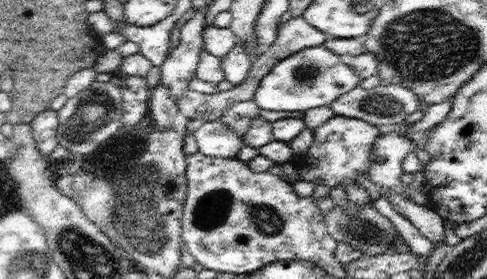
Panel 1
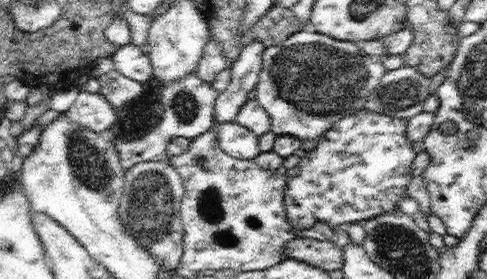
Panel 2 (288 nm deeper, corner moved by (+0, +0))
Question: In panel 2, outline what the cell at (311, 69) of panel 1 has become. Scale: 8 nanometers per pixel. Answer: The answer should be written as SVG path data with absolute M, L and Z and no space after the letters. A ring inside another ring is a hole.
M303 30L291 34L281 46L271 46L263 52L263 68L253 90L257 90L255 100L261 108L265 108L271 132L275 132L275 136L283 134L293 136L297 140L319 140L323 132L329 130L339 118L355 114L363 108L365 98L381 82L383 74L383 62L377 62L375 56L359 52L359 48L353 42L339 42L315 30Z

